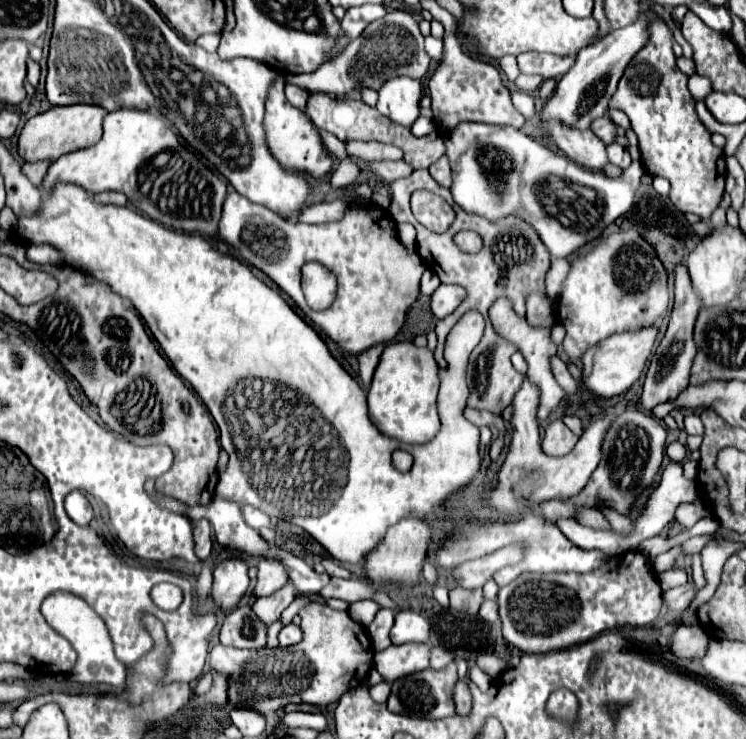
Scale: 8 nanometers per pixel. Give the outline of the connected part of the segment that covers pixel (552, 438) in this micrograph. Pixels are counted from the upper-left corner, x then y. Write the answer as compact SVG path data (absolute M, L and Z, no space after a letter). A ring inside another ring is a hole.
M561 419L551 421L545 427L545 435L541 439L541 449L547 455L567 455L575 443L577 443L577 435L569 431L569 427L565 423L561 423Z

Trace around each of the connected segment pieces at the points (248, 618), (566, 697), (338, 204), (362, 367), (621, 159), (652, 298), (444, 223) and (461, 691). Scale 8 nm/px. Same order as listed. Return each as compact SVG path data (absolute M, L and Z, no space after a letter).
M241 605L225 617L219 639L221 645L231 645L239 649L261 649L265 647L267 633L265 625L253 615L251 605Z
M557 689L551 695L547 709L557 717L573 719L577 715L577 697L573 697L573 693L567 689Z
M333 201L333 203L315 203L307 205L299 215L297 221L301 223L325 223L325 221L337 221L345 213L343 201Z
M375 345L375 347L369 347L367 351L363 351L359 355L359 375L361 375L365 387L371 383L371 377L373 377L373 371L375 371L377 363L379 363L381 351L383 351L383 347Z
M611 143L607 147L607 153L609 153L609 161L621 169L627 169L631 165L631 155L627 151L627 147L621 147L617 143Z
M635 229L613 233L607 239L601 239L587 255L581 255L571 263L571 271L569 277L565 279L557 307L557 319L567 329L563 349L573 363L579 363L585 349L607 339L609 335L633 331L645 327L647 323L659 323L667 311L667 305L669 305L667 273L661 261L657 259L653 247Z
M429 191L413 192L410 205L415 219L433 233L443 233L455 221L453 207Z
M457 681L455 683L453 701L455 701L455 707L457 707L459 715L467 715L469 713L469 709L471 709L471 693L469 693L469 687L467 687L465 681Z

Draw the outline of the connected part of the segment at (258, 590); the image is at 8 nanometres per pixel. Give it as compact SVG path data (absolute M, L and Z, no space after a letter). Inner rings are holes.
M259 561L259 575L257 575L257 585L253 589L255 597L267 597L277 593L277 589L281 589L287 581L287 573L283 569L283 565L275 563L275 561Z

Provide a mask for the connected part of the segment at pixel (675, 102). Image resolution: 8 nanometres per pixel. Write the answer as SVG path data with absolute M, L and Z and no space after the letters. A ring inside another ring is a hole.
M649 15L653 17L653 25L649 25L649 45L629 61L611 99L611 109L621 109L629 117L631 129L639 137L643 169L649 175L669 179L671 203L707 221L725 191L725 155L723 149L711 143L711 133L695 113L695 99L687 89L687 75L679 73L675 65L673 31L661 17Z

